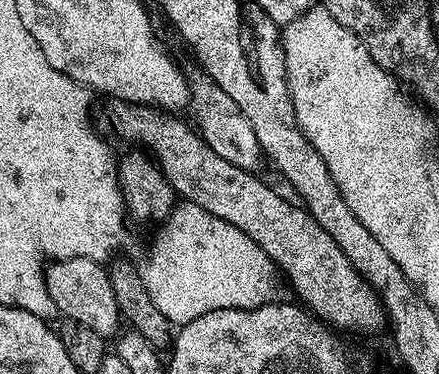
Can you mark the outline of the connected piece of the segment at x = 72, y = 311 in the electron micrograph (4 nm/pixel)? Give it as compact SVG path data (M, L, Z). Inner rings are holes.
M80 257L68 261L57 261L46 266L45 276L49 295L53 295L55 308L60 314L63 313L64 318L85 323L89 331L99 334L104 339L114 338L120 332L121 316L111 275L100 262Z

